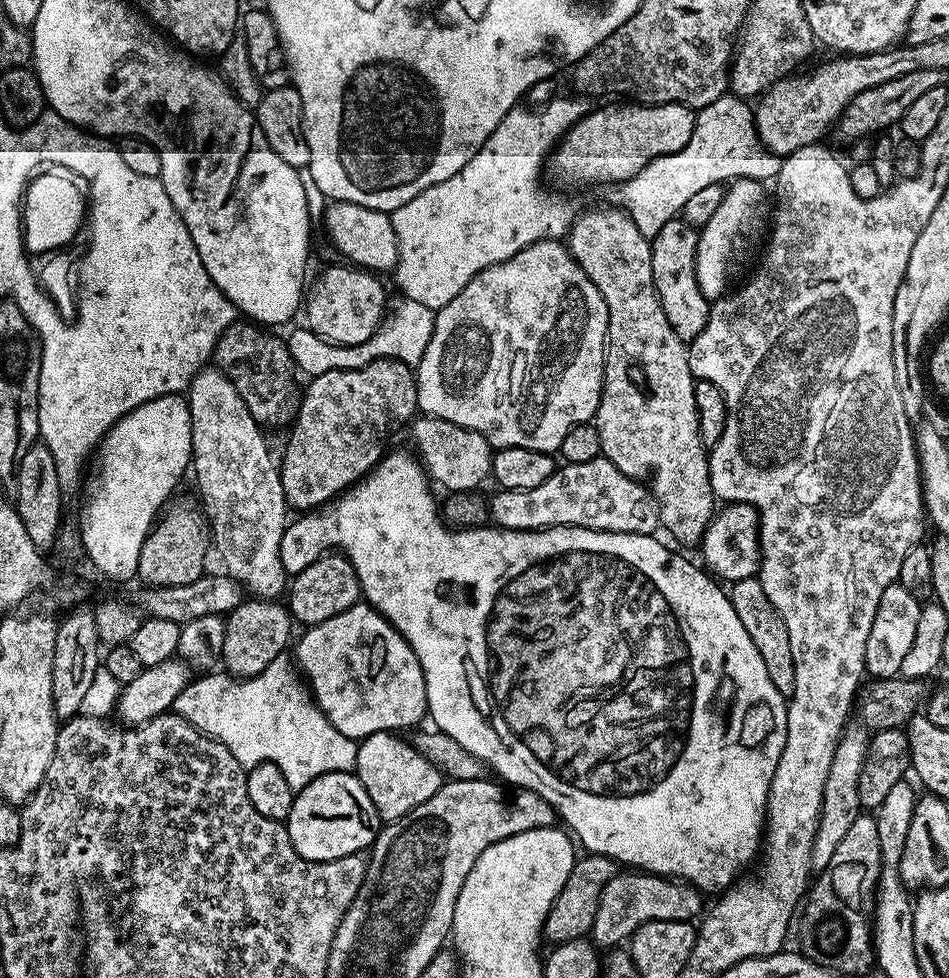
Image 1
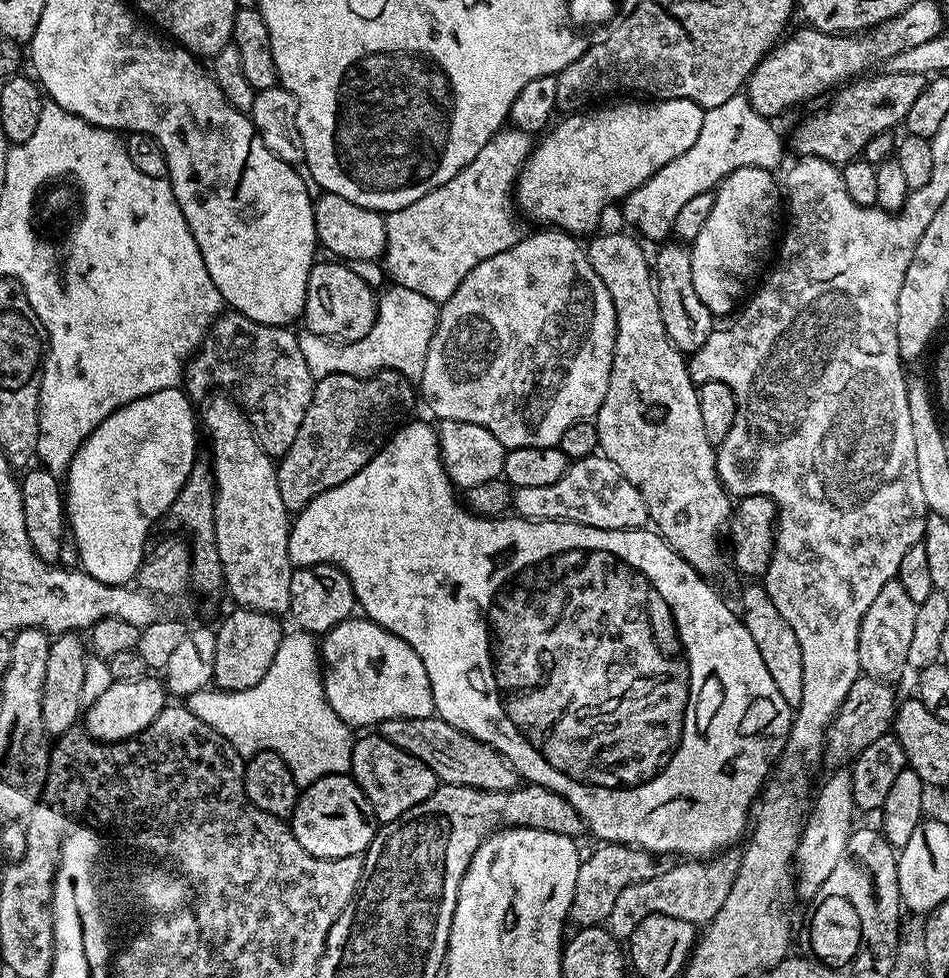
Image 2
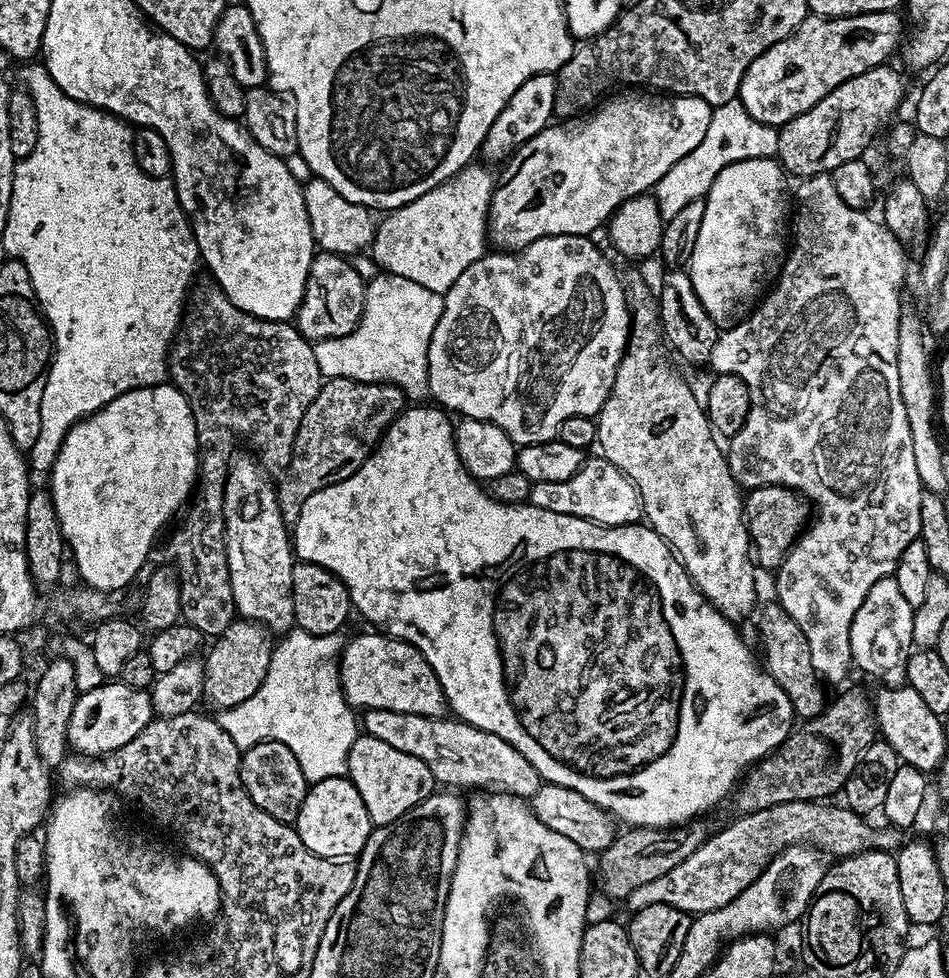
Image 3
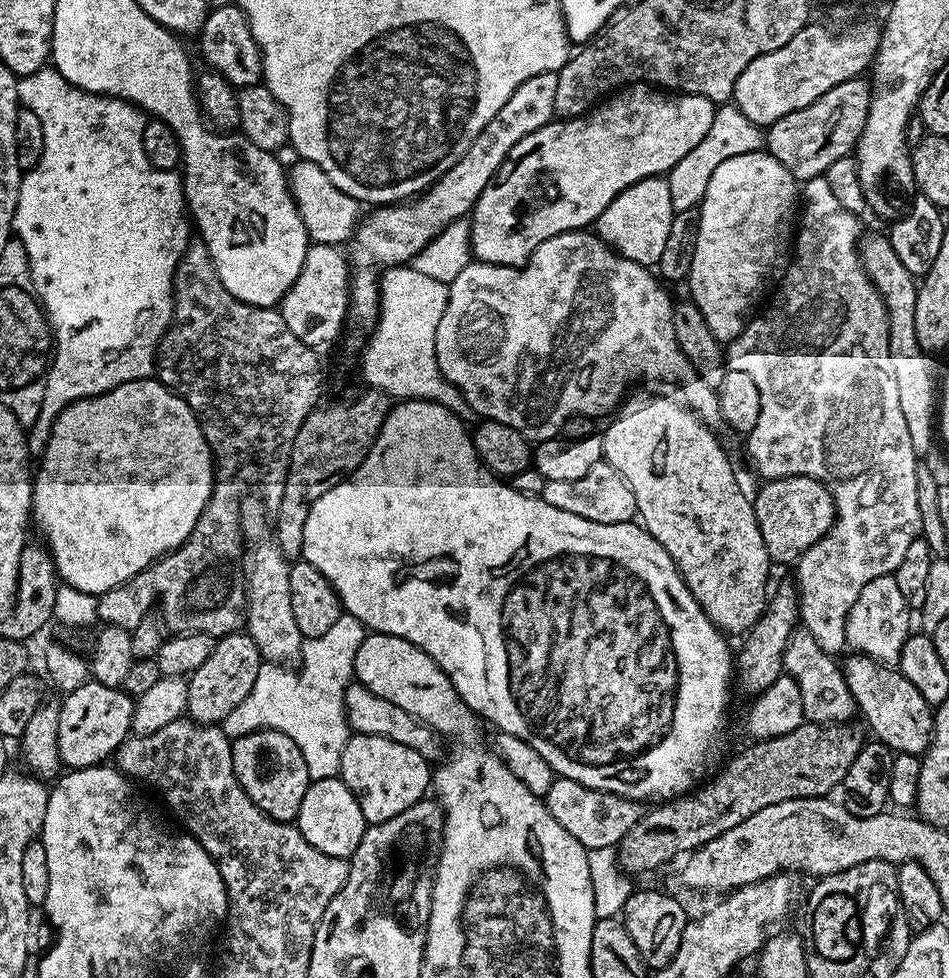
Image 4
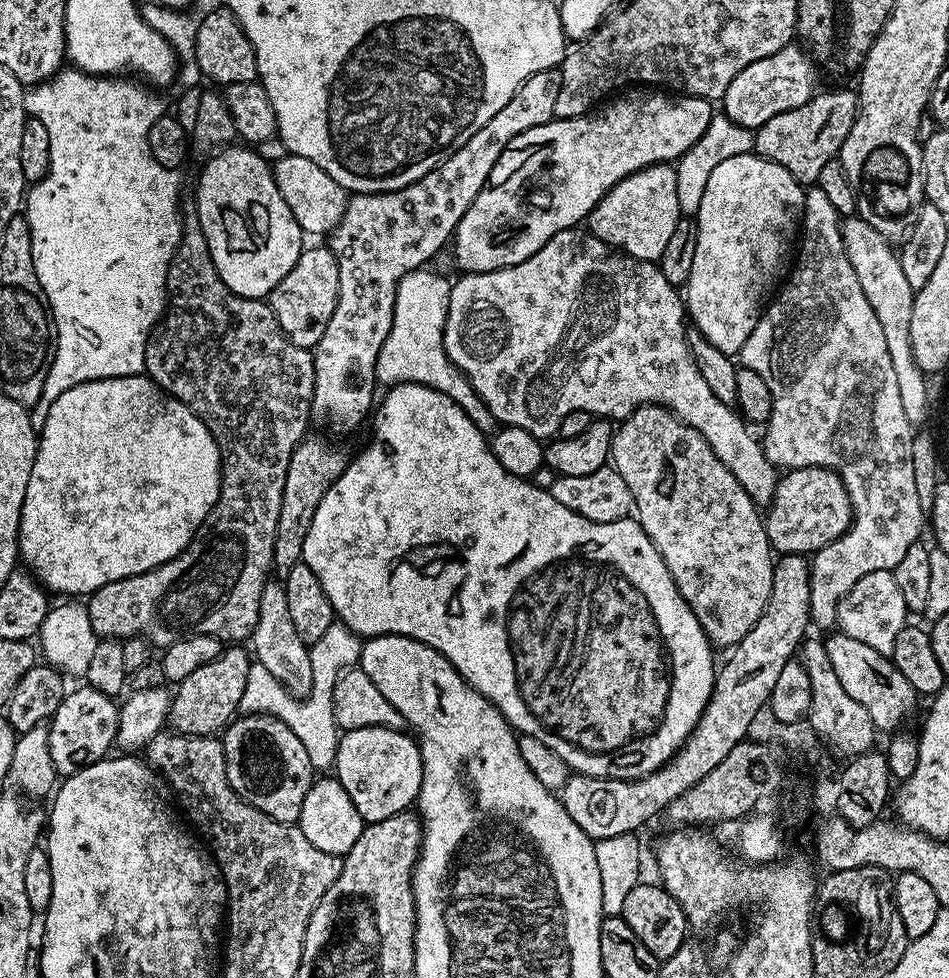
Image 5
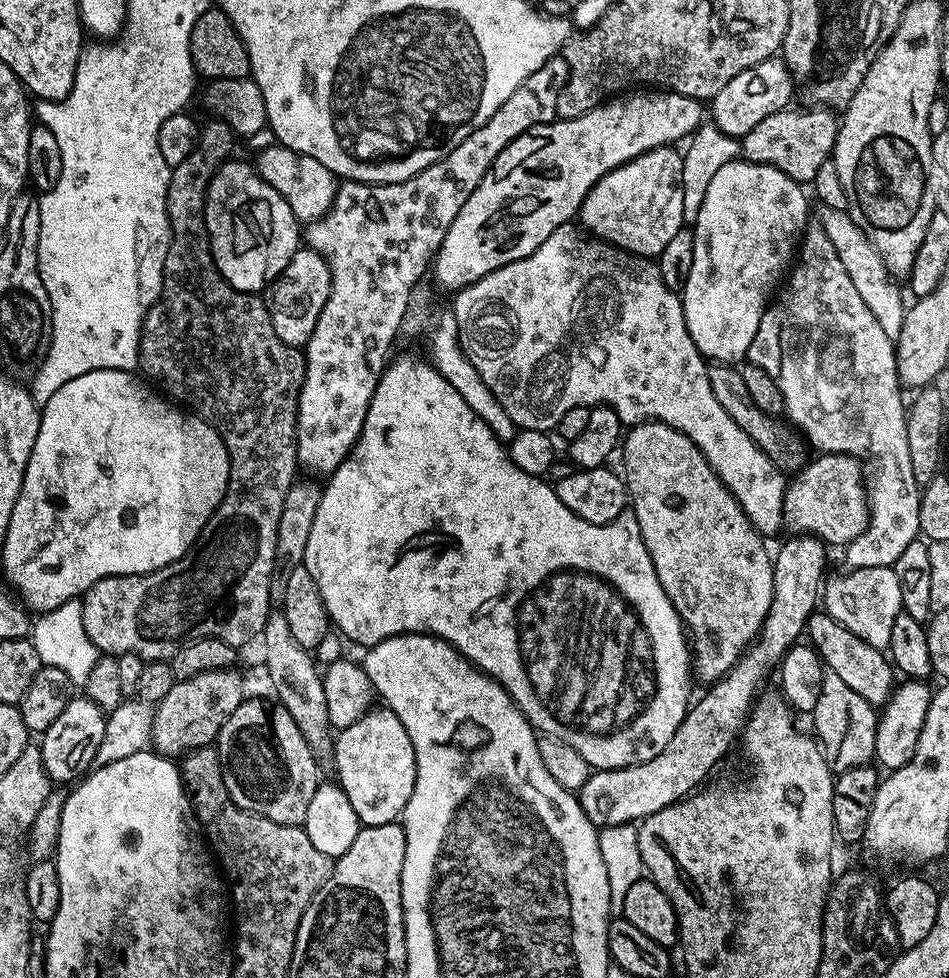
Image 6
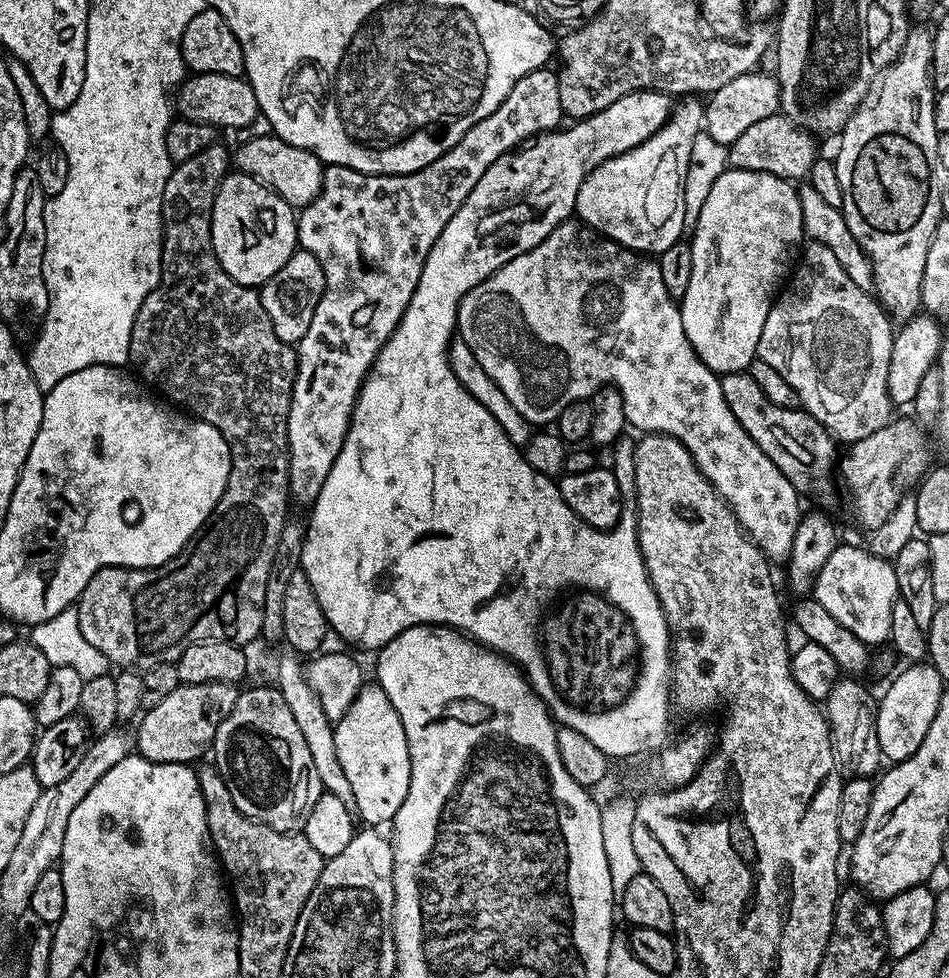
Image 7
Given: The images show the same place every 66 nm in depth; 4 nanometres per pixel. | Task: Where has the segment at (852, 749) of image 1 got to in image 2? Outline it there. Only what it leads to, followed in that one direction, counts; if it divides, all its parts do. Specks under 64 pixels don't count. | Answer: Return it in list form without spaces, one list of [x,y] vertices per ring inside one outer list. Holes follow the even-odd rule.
[[[836,770],[831,775],[817,792],[815,789],[814,799],[811,801],[810,811],[807,813],[804,829],[800,831],[800,841],[796,847],[794,892],[799,899],[801,896],[801,901],[804,902],[812,900],[814,894],[818,894],[822,882],[826,882],[826,878],[830,878],[831,872],[834,871],[834,866],[838,866],[838,861],[846,850],[846,842],[854,831],[852,819],[858,816],[858,809],[852,797],[851,771]]]

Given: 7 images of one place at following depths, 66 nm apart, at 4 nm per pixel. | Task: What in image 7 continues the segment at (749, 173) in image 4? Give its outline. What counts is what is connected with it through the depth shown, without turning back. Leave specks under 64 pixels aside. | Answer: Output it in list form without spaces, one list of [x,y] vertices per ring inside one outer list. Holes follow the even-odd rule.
[[[728,168],[718,182],[710,186],[710,195],[706,197],[702,214],[698,214],[698,222],[690,236],[694,254],[690,286],[686,286],[684,299],[678,304],[686,338],[710,371],[717,374],[746,372],[757,359],[758,338],[762,338],[766,314],[770,314],[772,301],[785,287],[805,240],[800,194],[793,181],[774,174]]]

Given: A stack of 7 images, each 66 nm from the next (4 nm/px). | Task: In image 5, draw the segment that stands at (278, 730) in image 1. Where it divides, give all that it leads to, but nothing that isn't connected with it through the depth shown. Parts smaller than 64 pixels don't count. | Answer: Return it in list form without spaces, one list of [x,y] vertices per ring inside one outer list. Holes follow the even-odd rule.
[[[334,622],[330,630],[326,630],[326,634],[322,634],[322,638],[318,638],[318,642],[314,642],[308,649],[314,682],[307,698],[291,696],[278,682],[278,678],[274,678],[274,674],[266,670],[266,666],[253,662],[250,674],[246,678],[246,690],[242,690],[239,711],[245,716],[264,714],[286,722],[286,726],[290,726],[290,730],[298,734],[298,742],[306,746],[306,754],[310,754],[313,769],[331,769],[336,763],[336,747],[340,744],[336,719],[332,713],[334,686],[340,674],[348,671],[359,661],[361,647],[361,637],[345,624]]]

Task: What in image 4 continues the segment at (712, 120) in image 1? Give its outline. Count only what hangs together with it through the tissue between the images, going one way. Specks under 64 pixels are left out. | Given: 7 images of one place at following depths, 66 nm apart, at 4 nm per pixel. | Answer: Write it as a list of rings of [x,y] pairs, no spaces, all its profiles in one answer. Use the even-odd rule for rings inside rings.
[[[721,103],[716,109],[716,117],[706,138],[702,138],[702,142],[698,142],[698,146],[694,146],[694,150],[690,150],[690,154],[686,154],[686,158],[682,158],[672,167],[672,171],[667,173],[673,213],[696,208],[706,194],[706,186],[710,186],[710,174],[714,174],[714,170],[718,170],[718,166],[726,162],[726,158],[759,152],[765,140],[761,125],[750,122],[750,118],[746,118],[746,114],[742,114],[742,110],[738,110],[735,103]]]

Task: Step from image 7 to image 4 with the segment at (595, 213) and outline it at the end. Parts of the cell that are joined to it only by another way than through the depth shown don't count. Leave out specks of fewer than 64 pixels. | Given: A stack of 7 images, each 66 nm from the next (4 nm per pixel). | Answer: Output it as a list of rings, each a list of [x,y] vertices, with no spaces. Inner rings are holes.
[[[651,176],[642,182],[634,182],[634,186],[618,193],[614,202],[610,202],[610,206],[606,206],[596,219],[594,231],[621,256],[645,266],[656,266],[662,258],[662,249],[666,247],[673,215],[667,179]]]

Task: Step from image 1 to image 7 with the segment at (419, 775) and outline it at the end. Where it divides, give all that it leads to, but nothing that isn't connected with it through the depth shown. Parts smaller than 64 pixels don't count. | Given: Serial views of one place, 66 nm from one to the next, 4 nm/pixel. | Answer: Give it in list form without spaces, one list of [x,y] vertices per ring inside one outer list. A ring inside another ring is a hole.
[[[365,683],[354,702],[350,702],[350,710],[346,710],[341,720],[335,721],[334,746],[338,750],[338,762],[342,762],[342,770],[346,770],[346,778],[354,794],[355,815],[359,819],[361,816],[368,826],[387,825],[398,814],[402,802],[406,802],[406,794],[410,790],[410,750],[402,718],[398,718],[398,710],[394,710],[390,698],[386,698],[386,690],[382,690],[380,684]]]

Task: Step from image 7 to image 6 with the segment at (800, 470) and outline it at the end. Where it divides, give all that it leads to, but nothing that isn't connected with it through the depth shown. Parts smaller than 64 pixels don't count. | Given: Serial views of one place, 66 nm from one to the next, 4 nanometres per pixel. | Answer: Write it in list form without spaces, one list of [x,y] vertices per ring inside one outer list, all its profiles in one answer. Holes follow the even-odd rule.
[[[712,362],[708,364],[708,377],[710,378],[710,390],[714,390],[714,398],[718,398],[722,410],[726,410],[726,414],[730,414],[730,418],[734,418],[734,422],[738,422],[738,426],[742,426],[746,434],[750,434],[752,441],[771,458],[777,468],[799,470],[804,467],[810,456],[805,441],[787,423],[758,410],[758,406],[750,402],[750,393],[746,390],[745,383],[742,382],[739,367]]]

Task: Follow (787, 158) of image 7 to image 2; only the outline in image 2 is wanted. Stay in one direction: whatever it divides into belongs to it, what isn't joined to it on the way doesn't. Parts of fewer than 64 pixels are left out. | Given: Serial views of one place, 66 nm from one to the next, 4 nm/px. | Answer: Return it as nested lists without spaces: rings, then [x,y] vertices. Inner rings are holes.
[[[880,71],[845,83],[828,108],[806,117],[792,132],[791,151],[793,148],[800,158],[813,156],[843,166],[849,160],[857,159],[875,135],[892,132],[895,124],[903,125],[906,114],[910,114],[910,106],[914,106],[918,94],[922,94],[925,73]]]

